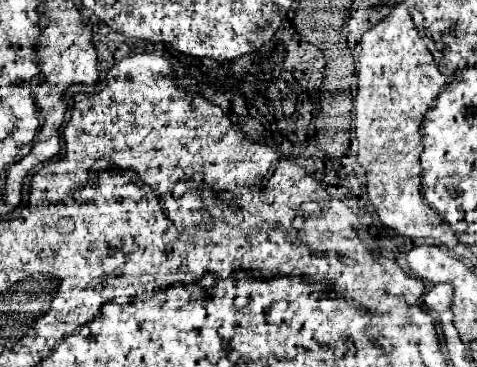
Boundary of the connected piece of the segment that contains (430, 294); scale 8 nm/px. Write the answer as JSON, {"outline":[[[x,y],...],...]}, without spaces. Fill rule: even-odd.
{"outline":[[[436,284],[424,294],[424,304],[436,310],[438,316],[452,316],[448,308],[452,306],[452,294],[454,294],[454,288],[450,284]]]}

